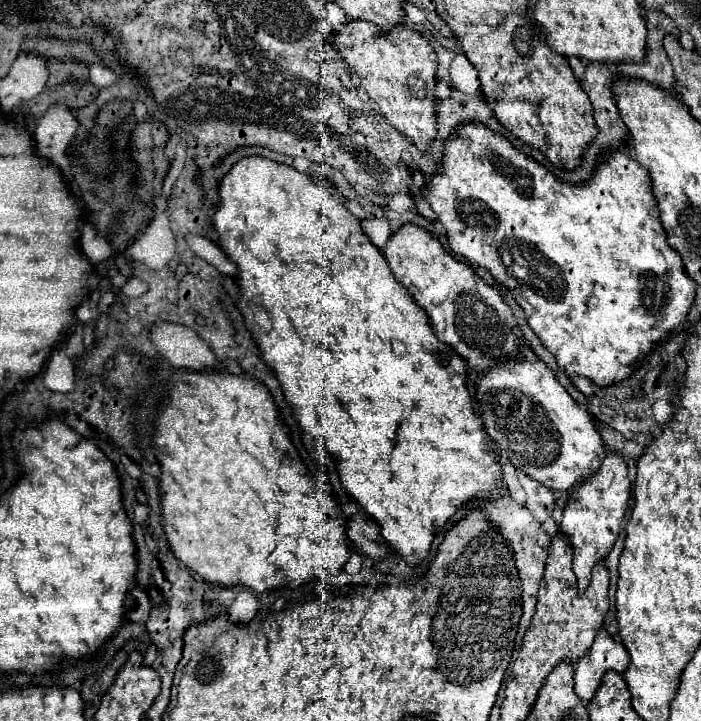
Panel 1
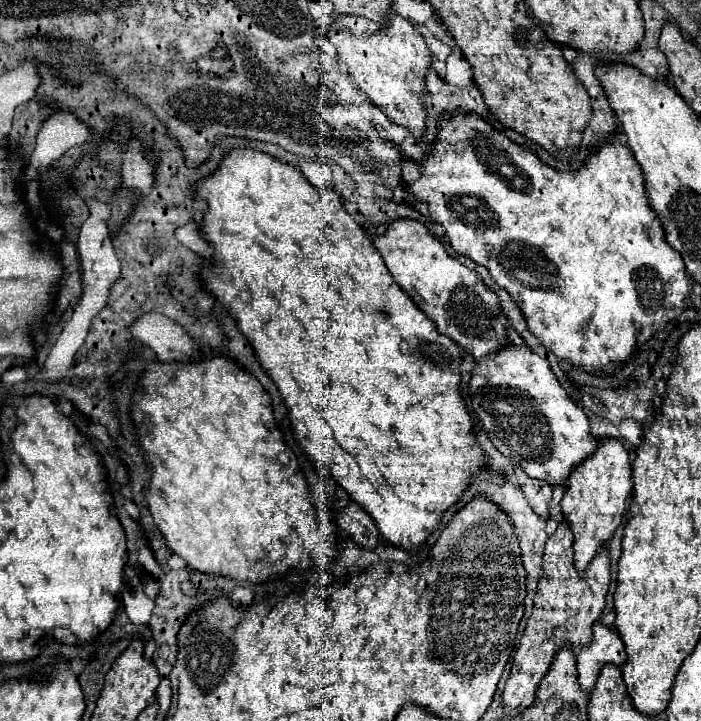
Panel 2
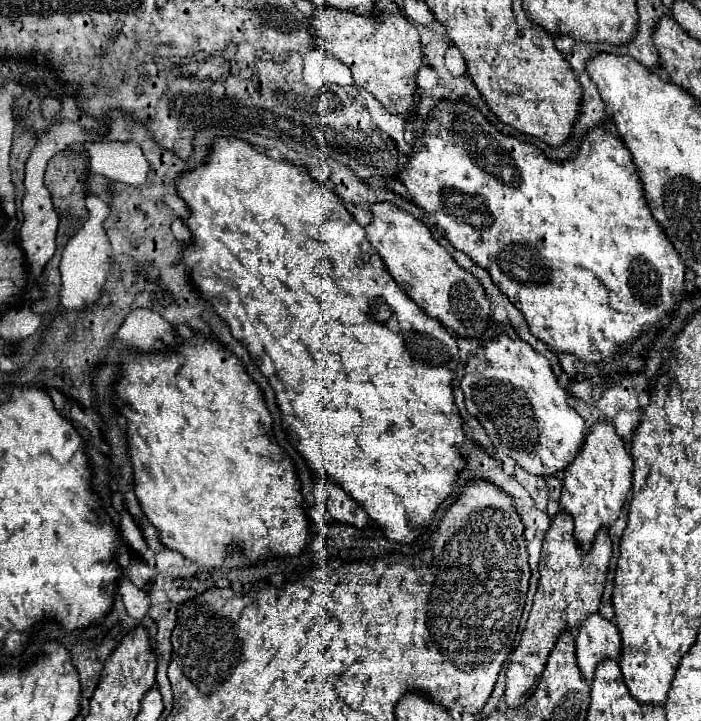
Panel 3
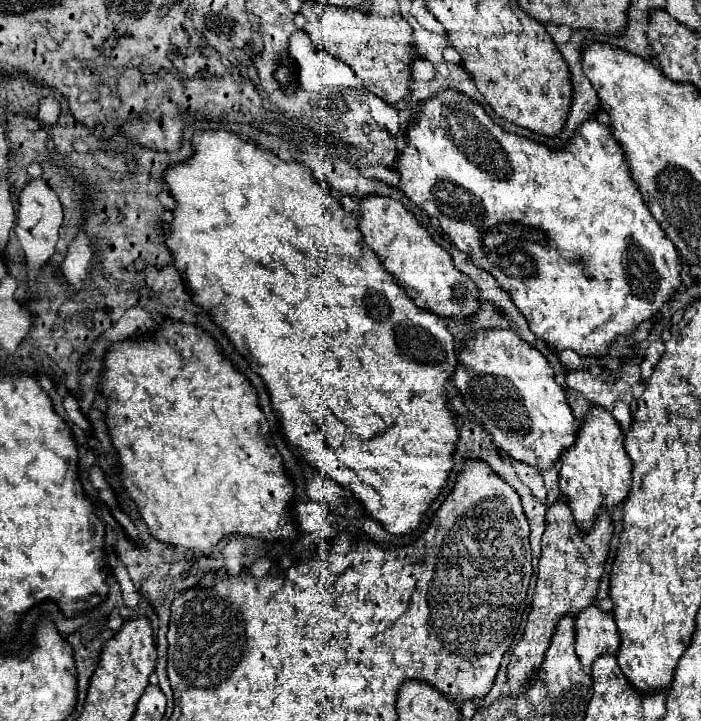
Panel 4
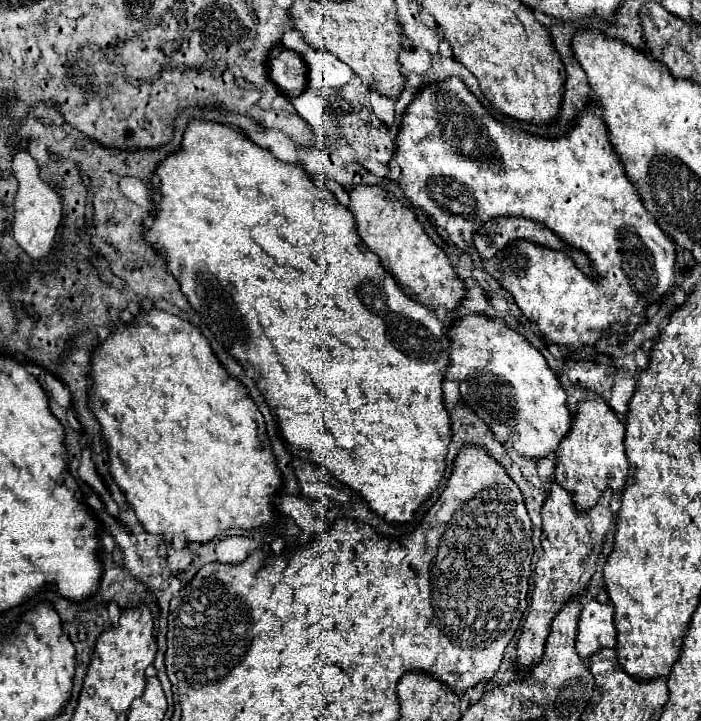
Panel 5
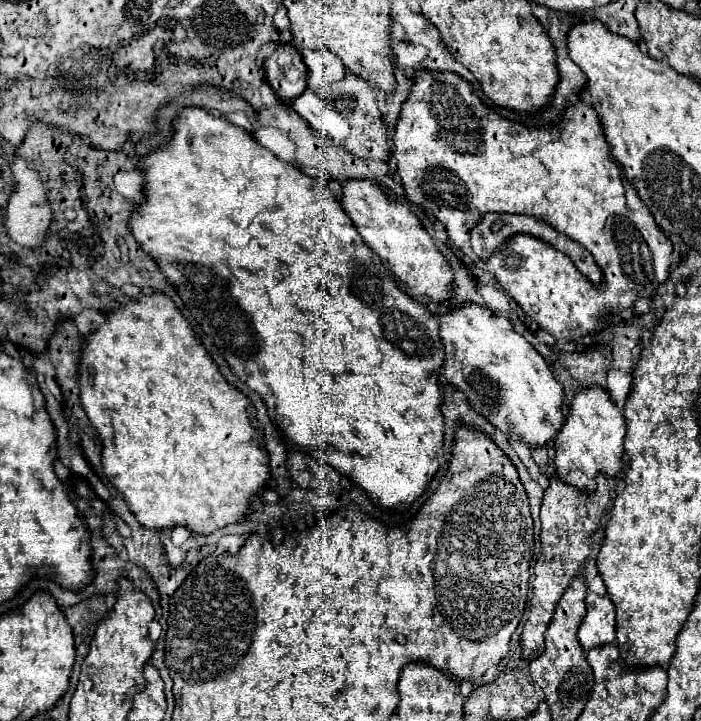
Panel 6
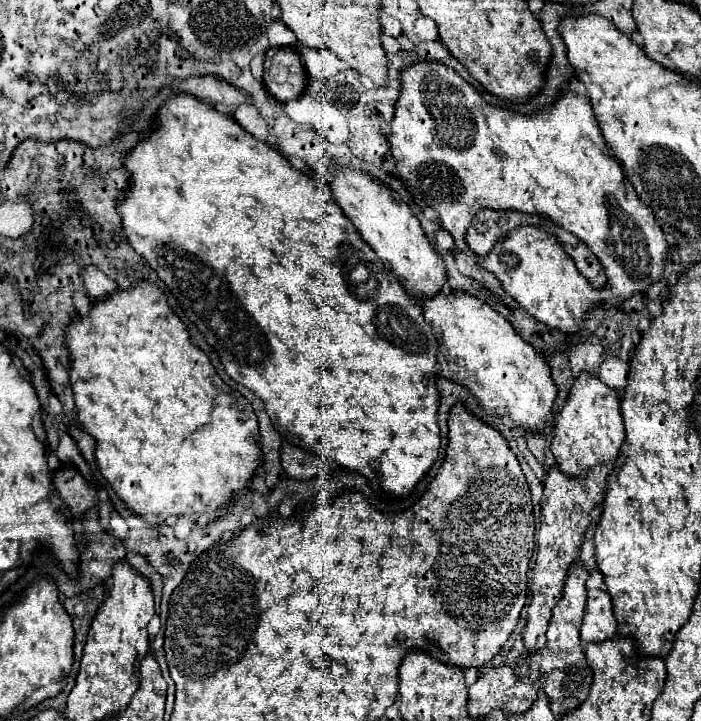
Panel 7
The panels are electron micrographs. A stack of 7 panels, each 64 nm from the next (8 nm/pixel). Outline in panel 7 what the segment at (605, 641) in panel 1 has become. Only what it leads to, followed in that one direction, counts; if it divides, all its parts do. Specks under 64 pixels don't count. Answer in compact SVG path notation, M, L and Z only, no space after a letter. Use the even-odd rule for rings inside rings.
M590 590L586 602L586 616L580 628L582 642L604 642L616 636L618 622L612 612L610 594L604 590Z

